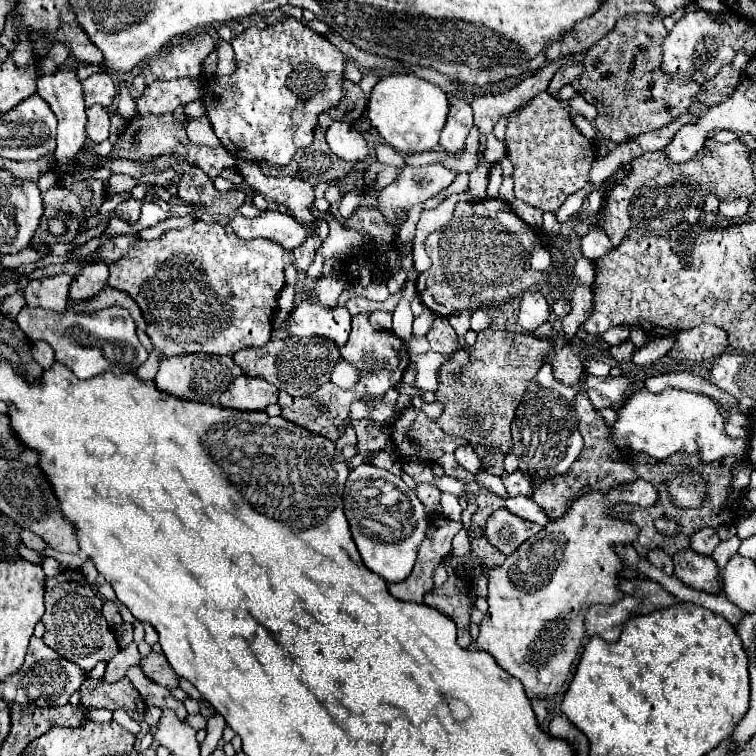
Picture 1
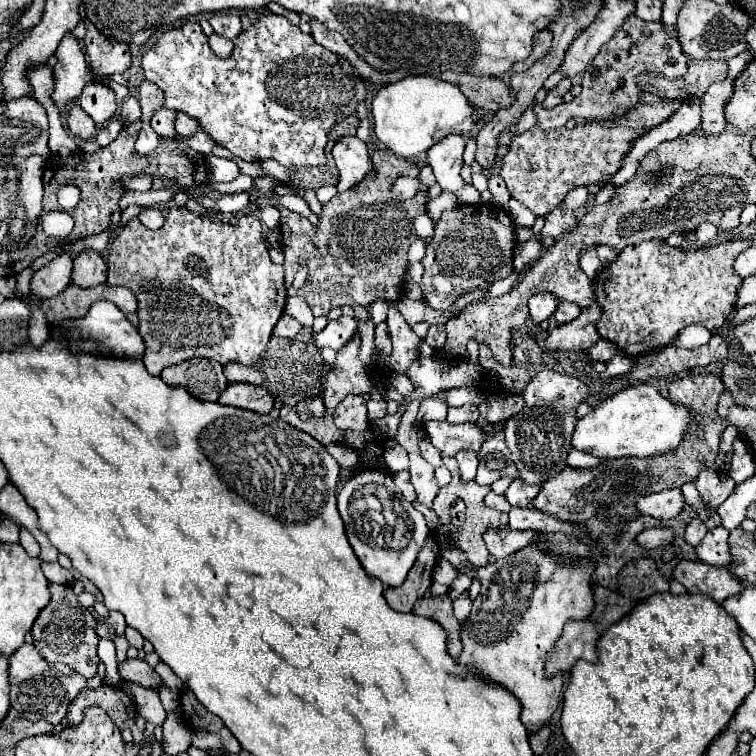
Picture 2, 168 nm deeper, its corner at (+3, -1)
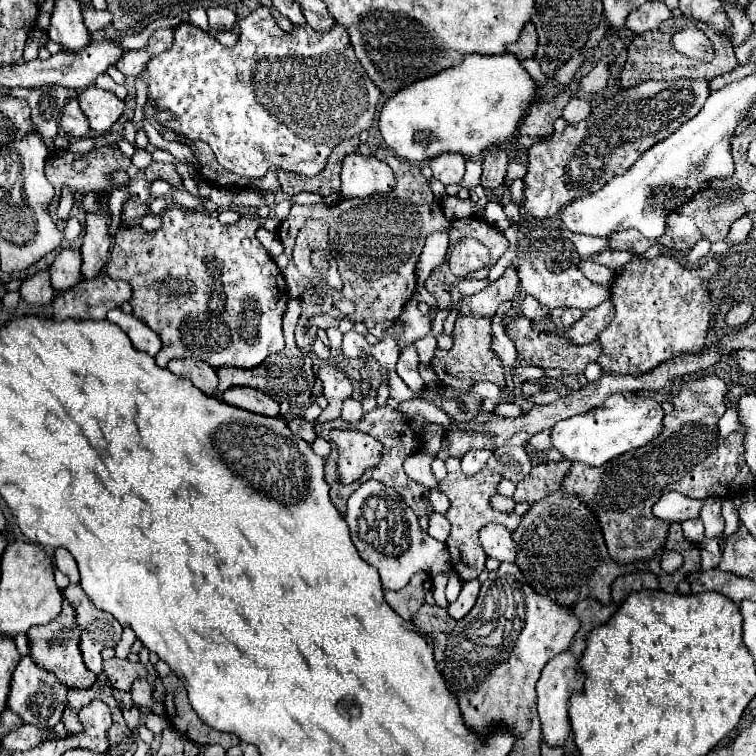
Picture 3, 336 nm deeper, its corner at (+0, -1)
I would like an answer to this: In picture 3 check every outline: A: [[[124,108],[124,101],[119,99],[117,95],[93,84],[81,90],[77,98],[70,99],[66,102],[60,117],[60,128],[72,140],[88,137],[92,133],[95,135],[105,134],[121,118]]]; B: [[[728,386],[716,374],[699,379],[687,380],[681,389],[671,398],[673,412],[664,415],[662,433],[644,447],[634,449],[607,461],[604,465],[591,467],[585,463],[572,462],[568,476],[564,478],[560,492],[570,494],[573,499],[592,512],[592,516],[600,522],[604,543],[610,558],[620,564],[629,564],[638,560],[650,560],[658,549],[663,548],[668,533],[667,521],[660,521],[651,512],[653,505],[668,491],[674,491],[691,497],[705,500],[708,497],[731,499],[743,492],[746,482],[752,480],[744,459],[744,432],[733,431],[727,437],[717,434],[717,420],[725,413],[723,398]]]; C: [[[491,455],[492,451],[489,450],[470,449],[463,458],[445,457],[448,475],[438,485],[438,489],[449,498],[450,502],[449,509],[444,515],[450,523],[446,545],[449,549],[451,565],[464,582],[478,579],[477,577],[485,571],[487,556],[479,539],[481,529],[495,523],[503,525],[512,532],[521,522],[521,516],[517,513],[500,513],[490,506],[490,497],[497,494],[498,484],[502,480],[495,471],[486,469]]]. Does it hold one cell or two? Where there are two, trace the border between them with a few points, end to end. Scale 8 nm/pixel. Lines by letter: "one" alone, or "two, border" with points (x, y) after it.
A: two, border (77, 98), (80, 110), (85, 115), (92, 132)
B: one
C: two, border (460, 458), (460, 468), (467, 476), (472, 476), (483, 467), (485, 468)

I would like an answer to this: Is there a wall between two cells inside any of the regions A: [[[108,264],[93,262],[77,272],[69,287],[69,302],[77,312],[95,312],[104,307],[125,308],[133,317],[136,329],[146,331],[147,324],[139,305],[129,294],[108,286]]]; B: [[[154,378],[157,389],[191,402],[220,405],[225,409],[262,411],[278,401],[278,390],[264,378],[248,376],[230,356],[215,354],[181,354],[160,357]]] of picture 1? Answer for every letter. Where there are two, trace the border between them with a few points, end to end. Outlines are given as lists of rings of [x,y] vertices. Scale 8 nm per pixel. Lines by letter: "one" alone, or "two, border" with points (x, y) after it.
A: two, border (107, 286), (105, 285), (88, 300), (71, 303)
B: two, border (244, 373), (241, 373), (220, 394), (218, 398), (220, 404)

